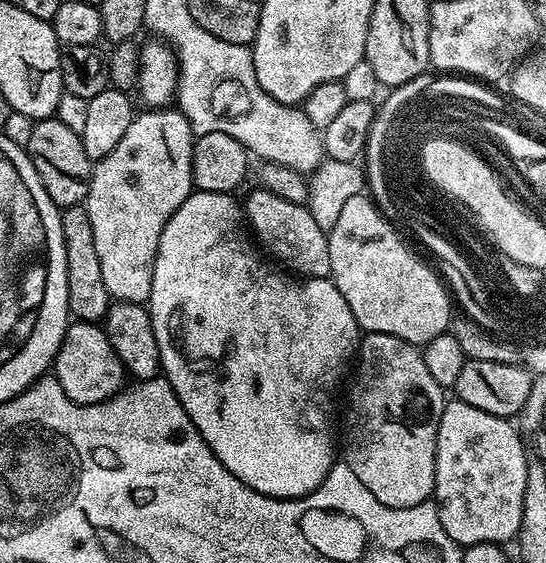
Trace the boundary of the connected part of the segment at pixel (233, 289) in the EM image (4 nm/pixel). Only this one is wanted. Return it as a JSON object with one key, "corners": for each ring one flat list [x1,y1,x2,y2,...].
{"corners":[[192,191,191,196,185,198,181,206,177,206,173,218,165,222,165,230,161,230,161,242,157,246,157,258,153,262,153,290,149,301,153,334,157,334,162,375,173,386,185,414,189,414,193,426,197,426,201,438,205,438,209,450,213,450,225,470,229,470,237,478,241,478,245,486,261,494,276,496,282,500,295,500,299,496,315,492,337,462,337,432,336,429,335,432,331,429,331,415,335,412,335,387,343,376,343,367,347,363,350,365,356,355,361,329,353,318,353,310,349,310,349,302,341,298,341,290,337,290,330,278,296,278,278,267,270,268,259,257,260,249,249,235,245,213,240,201,235,201,235,198,230,192]]}

